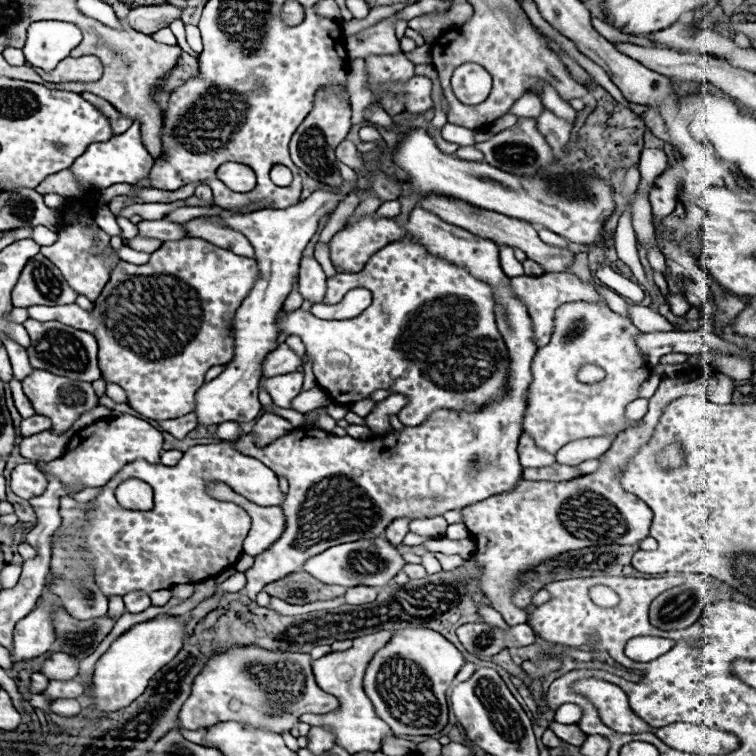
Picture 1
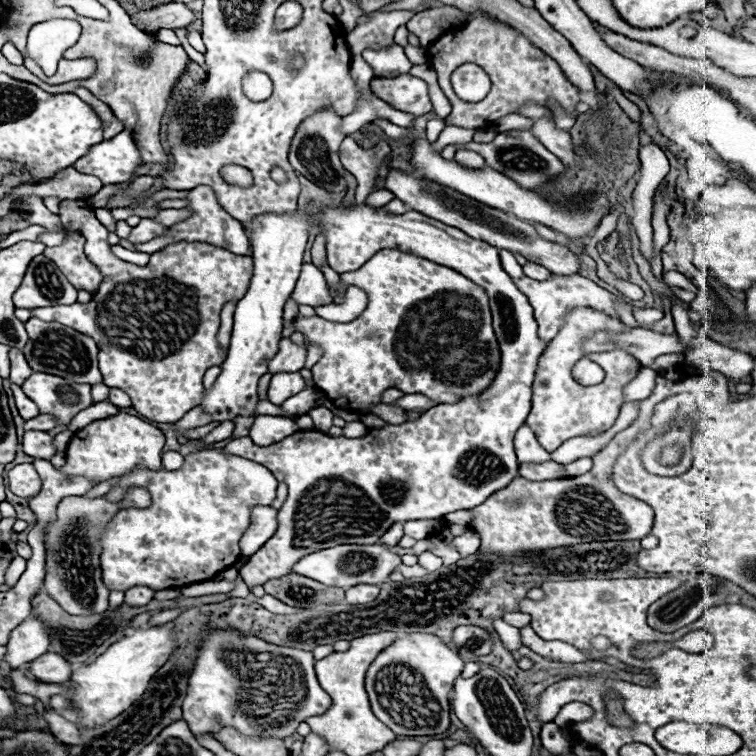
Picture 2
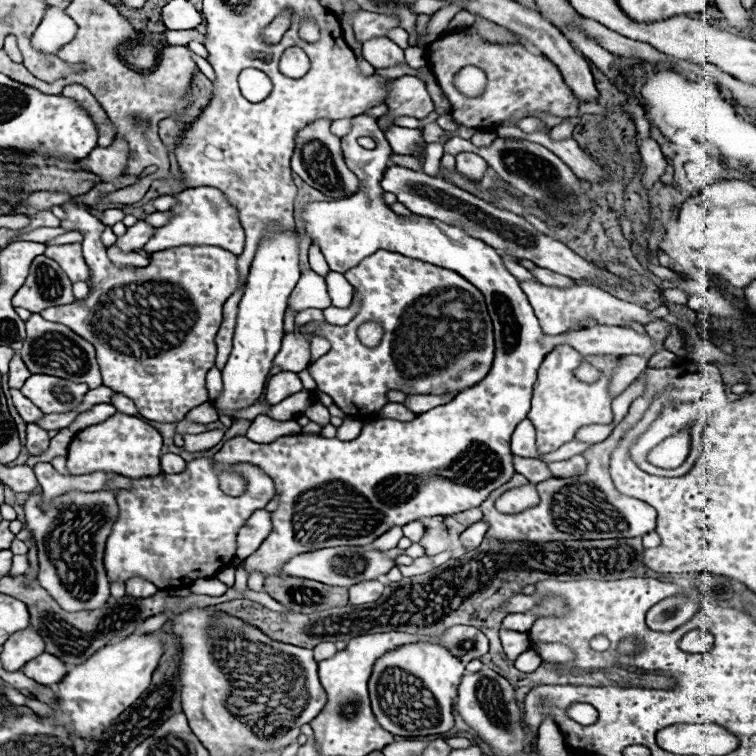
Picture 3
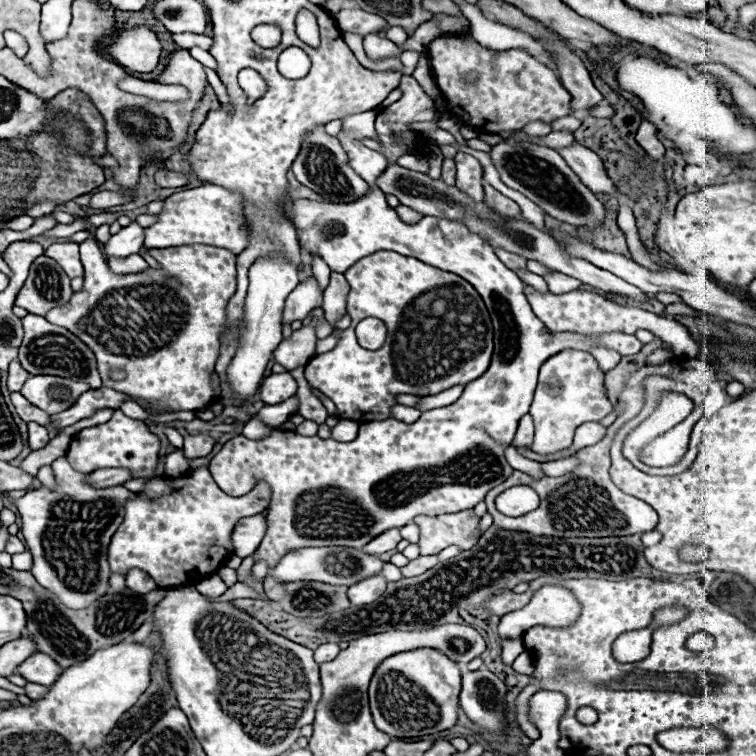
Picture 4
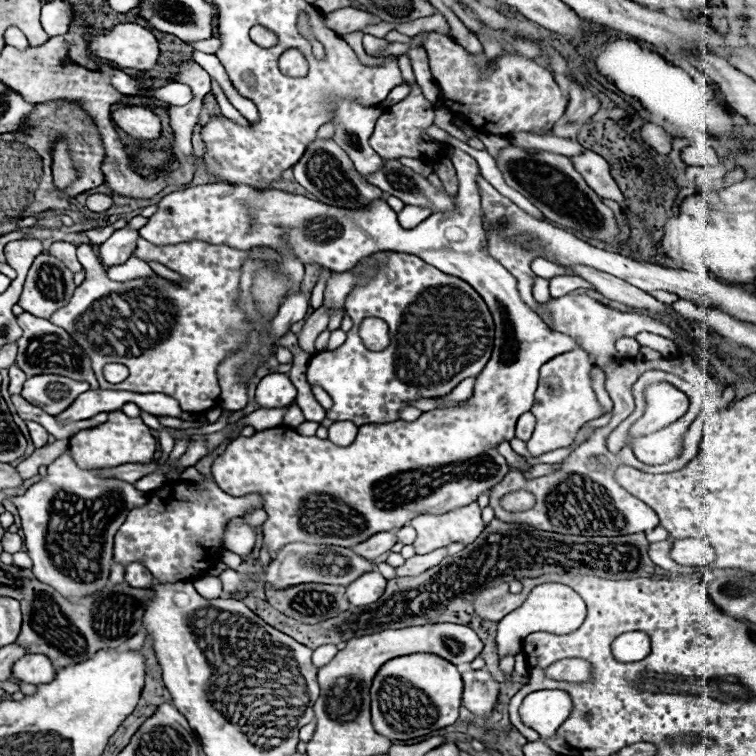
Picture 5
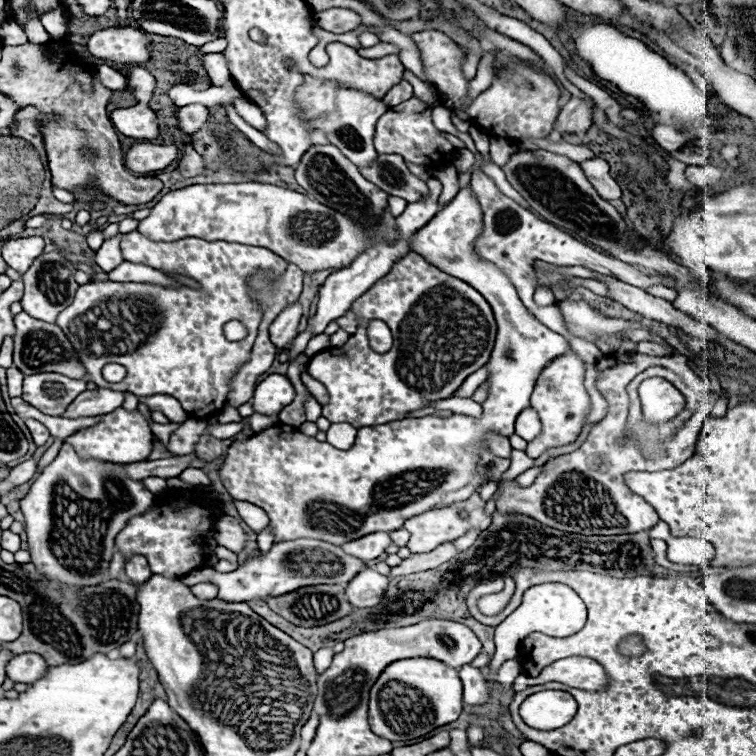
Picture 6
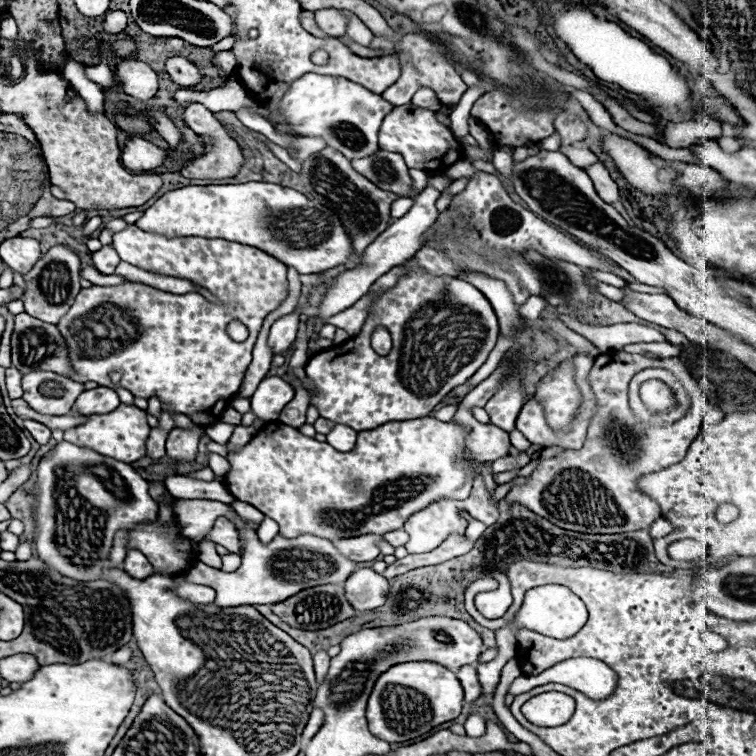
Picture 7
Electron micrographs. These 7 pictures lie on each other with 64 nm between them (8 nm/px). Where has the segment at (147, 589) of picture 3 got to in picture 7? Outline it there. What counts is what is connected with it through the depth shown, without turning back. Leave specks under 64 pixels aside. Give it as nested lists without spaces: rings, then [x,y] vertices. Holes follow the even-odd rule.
[[[128,550],[126,560],[124,560],[124,570],[126,570],[132,578],[138,578],[138,580],[148,578],[148,576],[152,576],[152,574],[160,574],[160,572],[144,558],[144,554],[140,554],[138,550]]]

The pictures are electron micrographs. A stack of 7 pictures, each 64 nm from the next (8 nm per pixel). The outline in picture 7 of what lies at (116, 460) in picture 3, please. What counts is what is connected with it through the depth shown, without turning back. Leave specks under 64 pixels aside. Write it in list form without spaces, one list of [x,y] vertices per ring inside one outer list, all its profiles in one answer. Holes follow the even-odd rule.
[[[122,402],[112,414],[90,414],[88,422],[66,430],[64,440],[72,442],[76,446],[86,446],[90,450],[96,450],[98,454],[106,454],[110,458],[130,464],[146,454],[148,432],[150,432],[150,426],[146,422],[146,412],[132,404]]]

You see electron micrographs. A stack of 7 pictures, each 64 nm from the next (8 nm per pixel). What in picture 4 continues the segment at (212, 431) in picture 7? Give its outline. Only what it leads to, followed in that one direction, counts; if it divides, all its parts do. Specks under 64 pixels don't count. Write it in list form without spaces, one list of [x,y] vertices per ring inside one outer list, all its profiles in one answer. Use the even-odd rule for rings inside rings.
[[[294,396],[294,398],[290,398],[290,400],[282,402],[282,404],[264,406],[262,410],[258,410],[258,412],[254,414],[254,418],[258,418],[262,424],[266,424],[266,426],[270,426],[270,428],[278,428],[278,426],[282,426],[282,424],[288,420],[288,416],[290,416],[292,412],[296,412],[296,410],[298,410],[298,398]]]

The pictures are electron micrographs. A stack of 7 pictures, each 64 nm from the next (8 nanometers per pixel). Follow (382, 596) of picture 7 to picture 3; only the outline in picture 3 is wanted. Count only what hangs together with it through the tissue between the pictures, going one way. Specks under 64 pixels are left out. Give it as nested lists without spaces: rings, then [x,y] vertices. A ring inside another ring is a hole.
[[[368,580],[368,582],[360,582],[348,588],[350,594],[350,604],[368,604],[368,602],[376,602],[384,592],[384,584],[380,580]]]

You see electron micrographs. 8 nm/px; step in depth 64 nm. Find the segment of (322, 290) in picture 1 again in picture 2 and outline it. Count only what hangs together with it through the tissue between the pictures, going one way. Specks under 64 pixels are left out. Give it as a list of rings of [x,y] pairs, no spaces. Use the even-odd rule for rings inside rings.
[[[302,264],[302,272],[300,272],[298,284],[292,292],[292,298],[300,306],[306,304],[306,306],[312,306],[312,308],[332,304],[330,290],[328,290],[328,284],[324,280],[324,274],[314,264]]]

